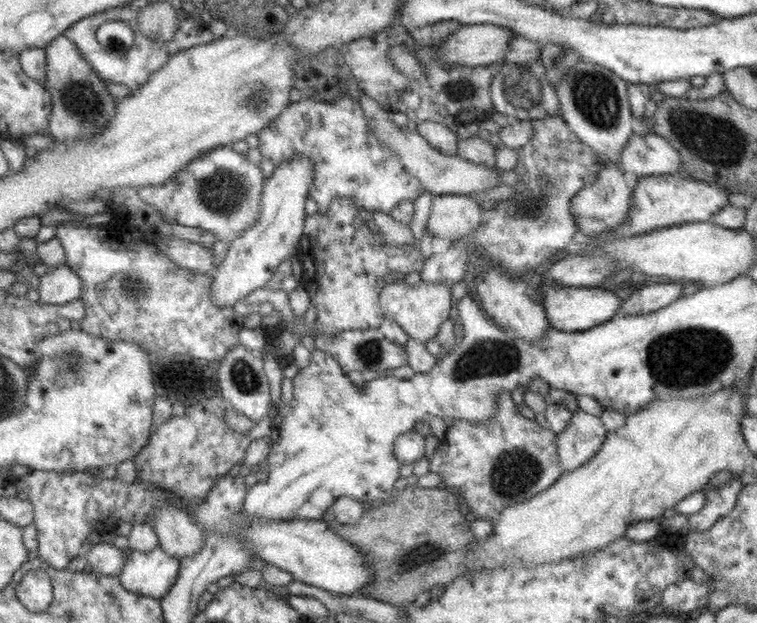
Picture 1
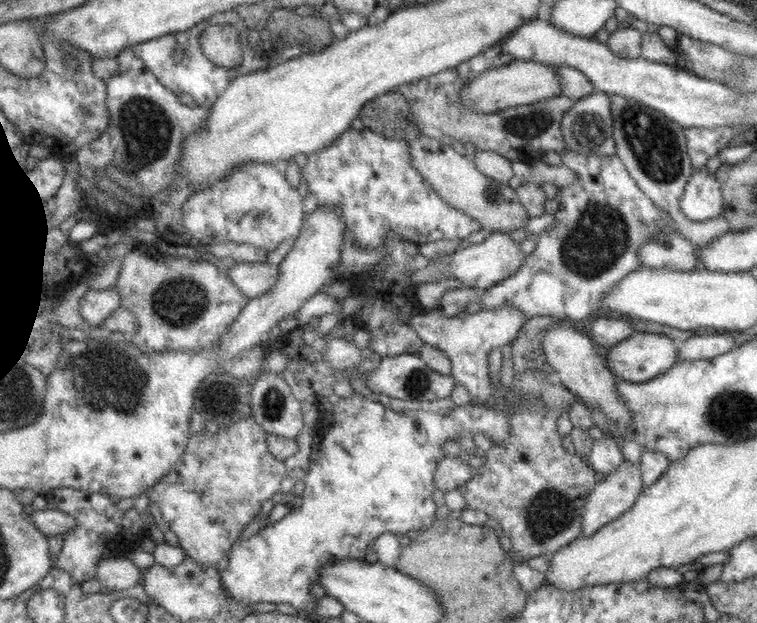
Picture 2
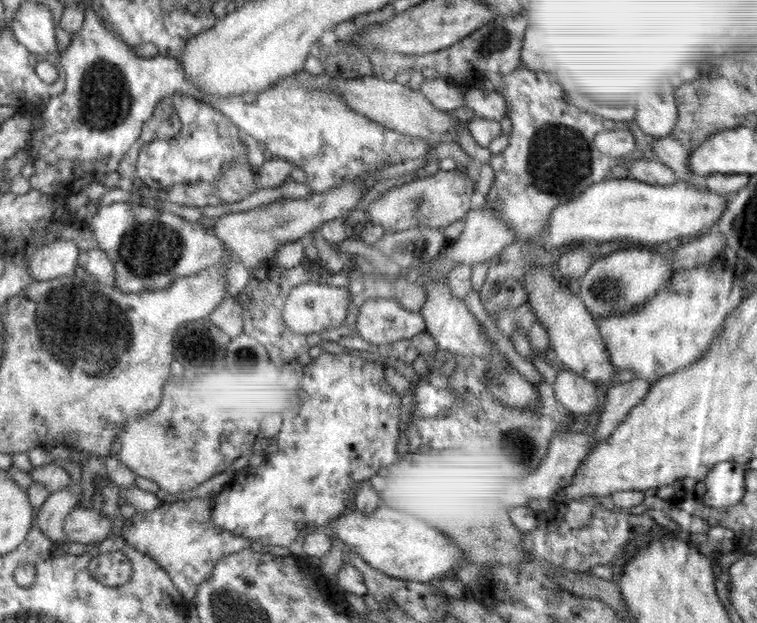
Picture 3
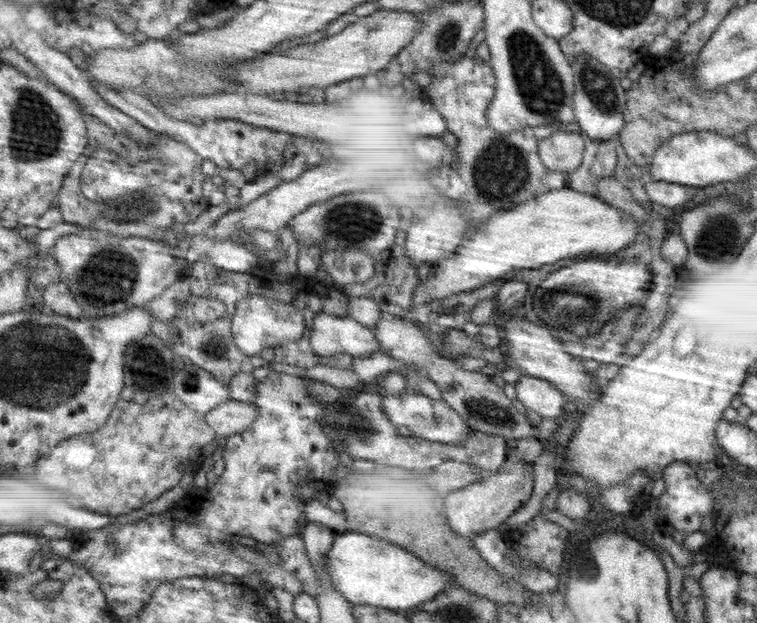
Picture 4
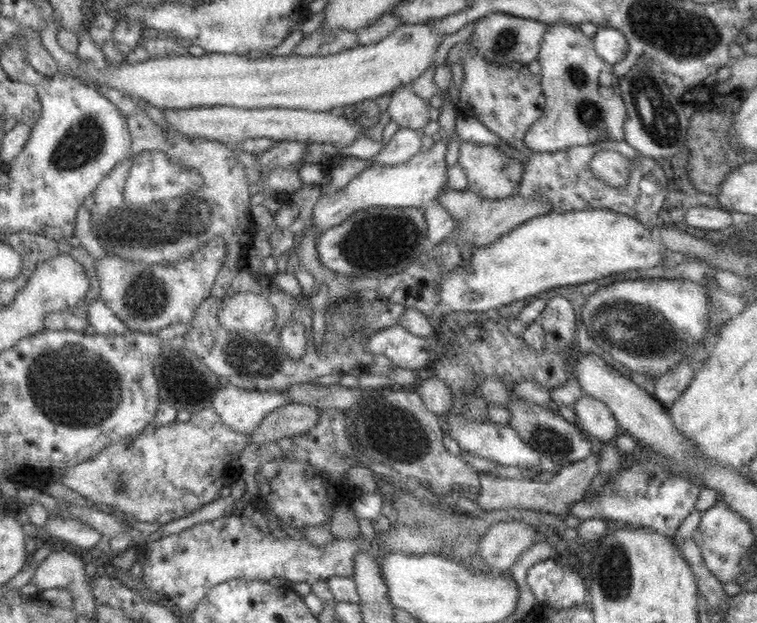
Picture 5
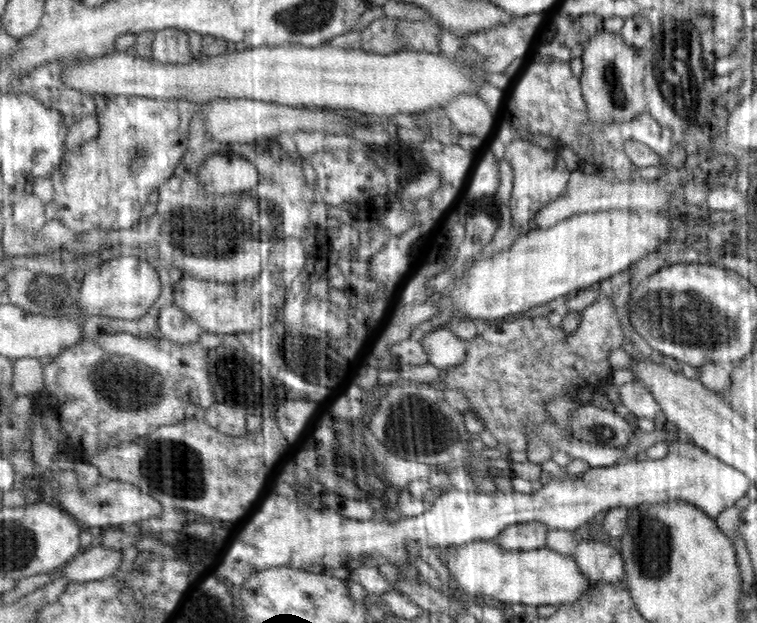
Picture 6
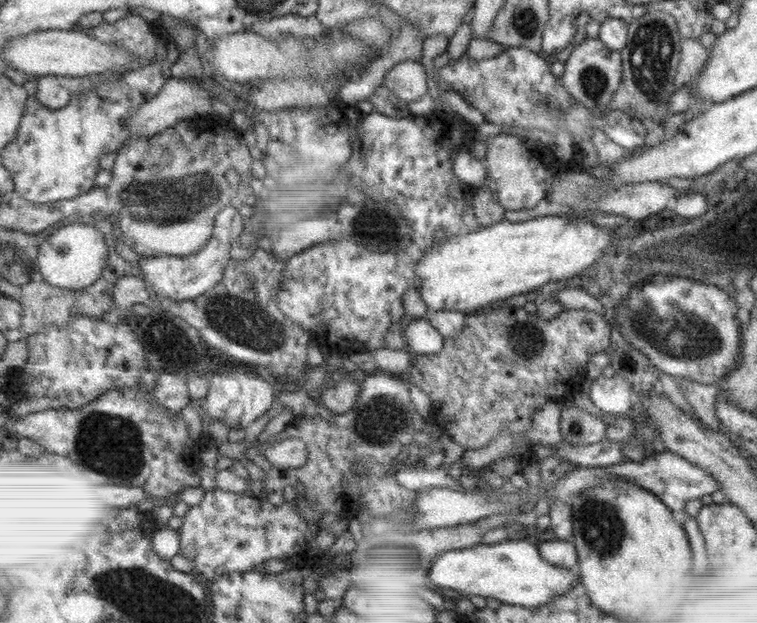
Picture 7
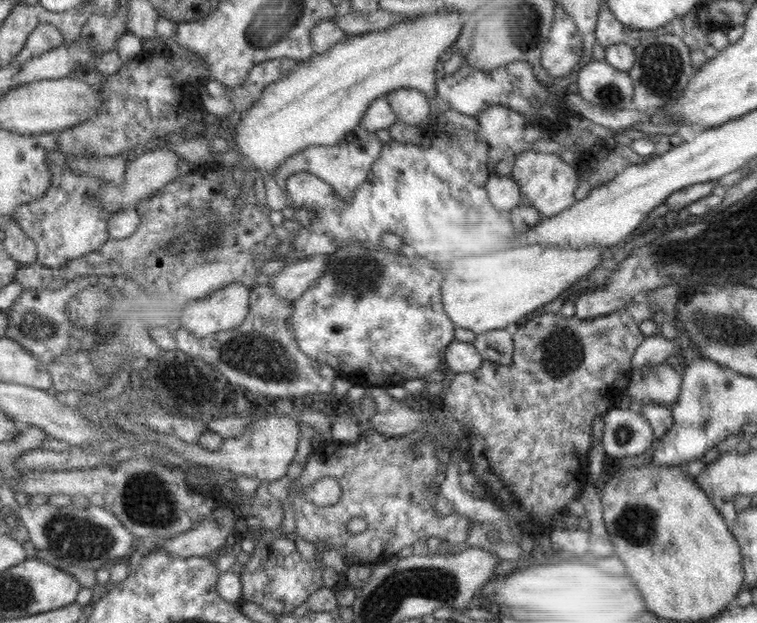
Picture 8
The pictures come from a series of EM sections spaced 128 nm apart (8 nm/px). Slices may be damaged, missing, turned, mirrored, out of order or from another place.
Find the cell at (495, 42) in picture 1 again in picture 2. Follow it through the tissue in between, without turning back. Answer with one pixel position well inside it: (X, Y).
(524, 83)

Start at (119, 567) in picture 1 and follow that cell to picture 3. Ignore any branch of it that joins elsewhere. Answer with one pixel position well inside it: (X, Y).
(85, 526)

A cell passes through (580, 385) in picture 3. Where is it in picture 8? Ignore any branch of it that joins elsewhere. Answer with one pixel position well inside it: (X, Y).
(663, 385)

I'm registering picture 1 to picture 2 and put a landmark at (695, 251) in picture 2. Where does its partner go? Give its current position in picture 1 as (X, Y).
(649, 202)

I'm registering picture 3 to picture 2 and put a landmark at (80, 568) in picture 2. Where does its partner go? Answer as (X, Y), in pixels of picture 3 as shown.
(59, 525)

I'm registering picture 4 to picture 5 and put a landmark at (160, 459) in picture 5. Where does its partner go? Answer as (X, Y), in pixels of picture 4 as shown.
(117, 445)

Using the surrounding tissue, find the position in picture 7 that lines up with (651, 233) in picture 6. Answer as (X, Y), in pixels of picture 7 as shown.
(626, 236)

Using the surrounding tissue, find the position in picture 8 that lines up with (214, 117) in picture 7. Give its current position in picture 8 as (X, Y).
(230, 157)

